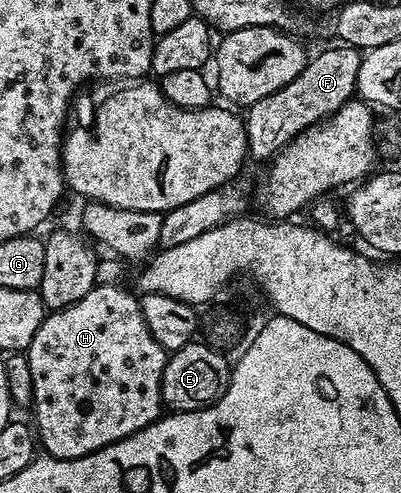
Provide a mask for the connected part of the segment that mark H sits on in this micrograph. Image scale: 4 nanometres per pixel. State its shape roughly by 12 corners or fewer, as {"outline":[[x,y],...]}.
{"outline":[[97,285],[26,356],[43,452],[99,454],[162,415],[169,354]]}

